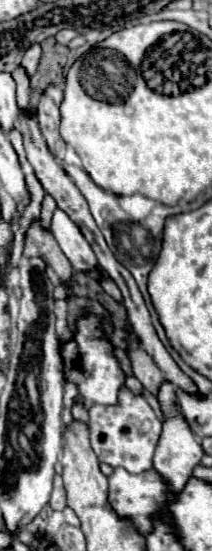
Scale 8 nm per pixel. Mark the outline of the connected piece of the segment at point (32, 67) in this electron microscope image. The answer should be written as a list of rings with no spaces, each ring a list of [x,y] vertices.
[[[34,45],[26,51],[24,59],[22,59],[22,69],[26,71],[28,77],[32,77],[36,73],[36,67],[38,67],[38,59],[40,59],[40,45]]]

